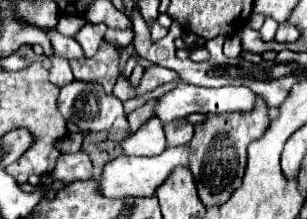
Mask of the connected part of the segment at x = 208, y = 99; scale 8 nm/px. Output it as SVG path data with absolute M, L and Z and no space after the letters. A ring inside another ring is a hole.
M181 82L177 88L163 94L153 116L163 124L185 118L191 112L221 114L221 112L247 112L255 104L255 94L249 88L199 88Z

